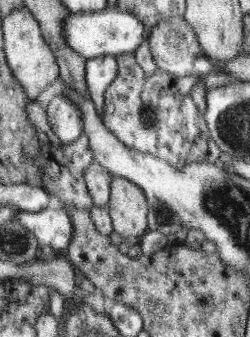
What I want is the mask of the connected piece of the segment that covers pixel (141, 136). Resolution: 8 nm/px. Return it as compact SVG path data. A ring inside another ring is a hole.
M122 53L115 57L118 60L117 76L104 93L104 113L101 119L106 128L109 128L110 132L128 148L157 156L168 161L174 168L185 167L186 164L194 162L218 163L221 150L210 134L205 115L202 115L197 103L192 102L190 94L182 96L176 90L176 78L162 71L148 75L136 62L132 53Z

